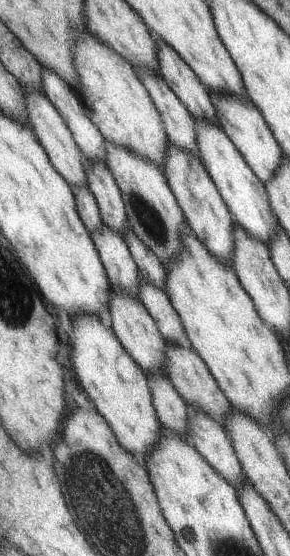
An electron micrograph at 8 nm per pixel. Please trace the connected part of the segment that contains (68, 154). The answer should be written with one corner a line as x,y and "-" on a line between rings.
24,90
25,105
29,114
29,122
34,134
38,137
40,146
46,151
52,166
64,177
64,180
72,186
87,186
87,178
83,167
83,157
78,145
73,139
72,133
56,107
49,98
40,91
32,92

